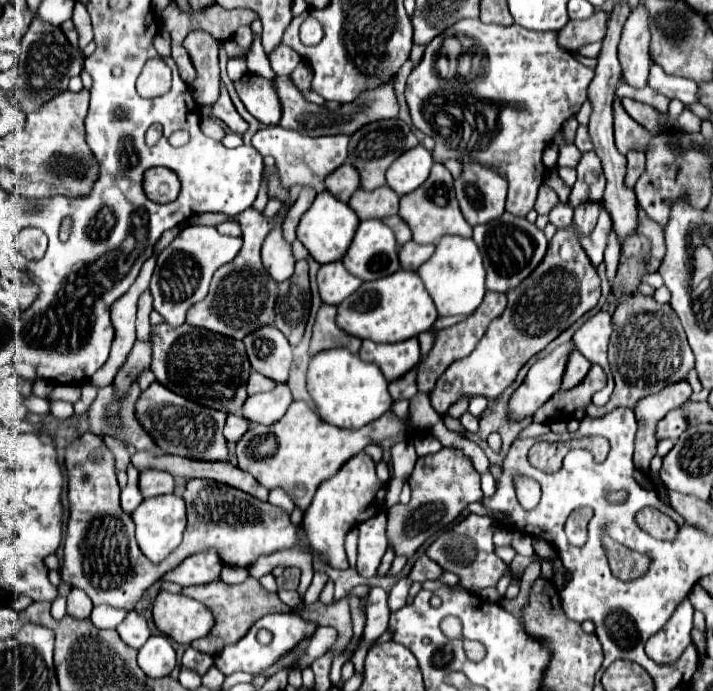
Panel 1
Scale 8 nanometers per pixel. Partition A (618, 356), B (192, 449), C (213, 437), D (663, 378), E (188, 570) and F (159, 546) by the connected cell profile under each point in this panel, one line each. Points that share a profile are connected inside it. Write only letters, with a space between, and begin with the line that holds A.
A D
B C
E
F

